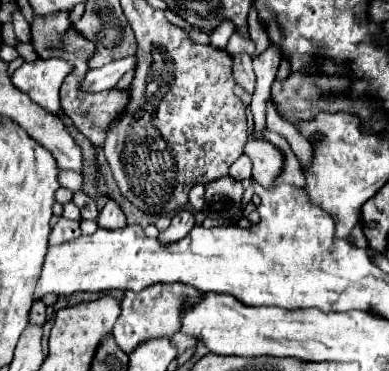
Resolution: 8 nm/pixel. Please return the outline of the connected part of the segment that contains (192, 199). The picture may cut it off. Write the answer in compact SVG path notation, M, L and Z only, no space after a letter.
M195 185L189 193L189 205L193 207L193 211L201 211L203 209L203 193L205 193L205 187L203 185Z

